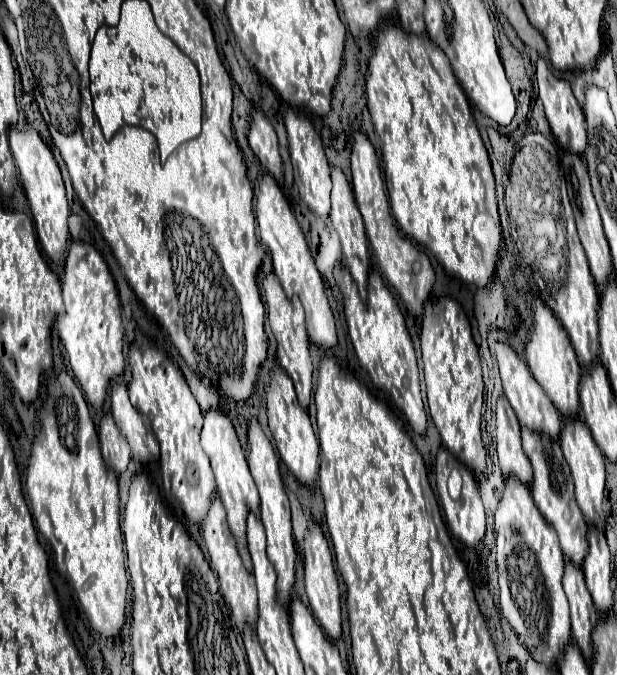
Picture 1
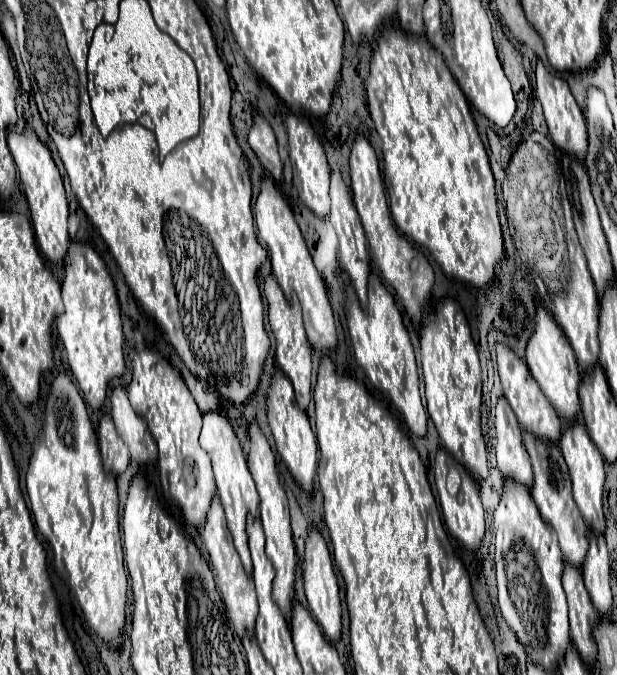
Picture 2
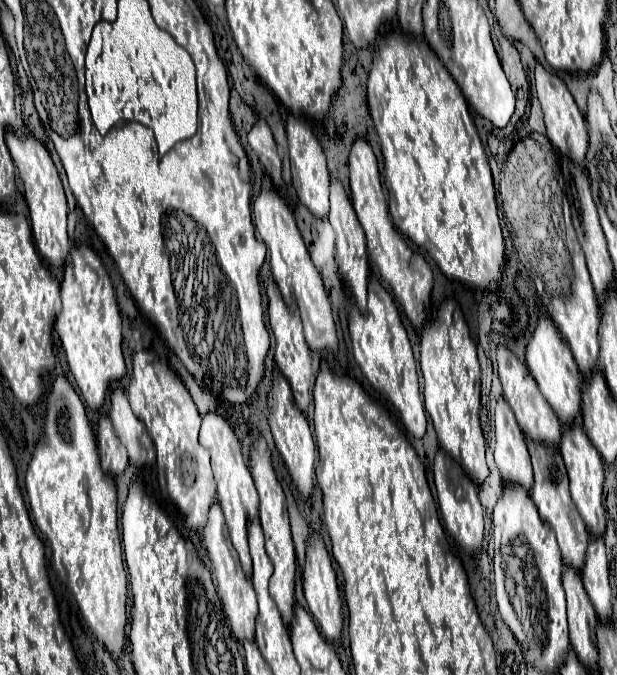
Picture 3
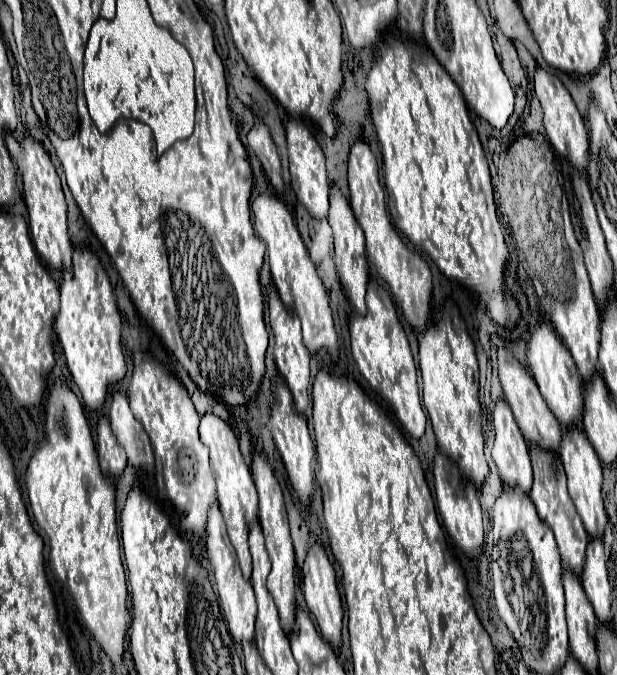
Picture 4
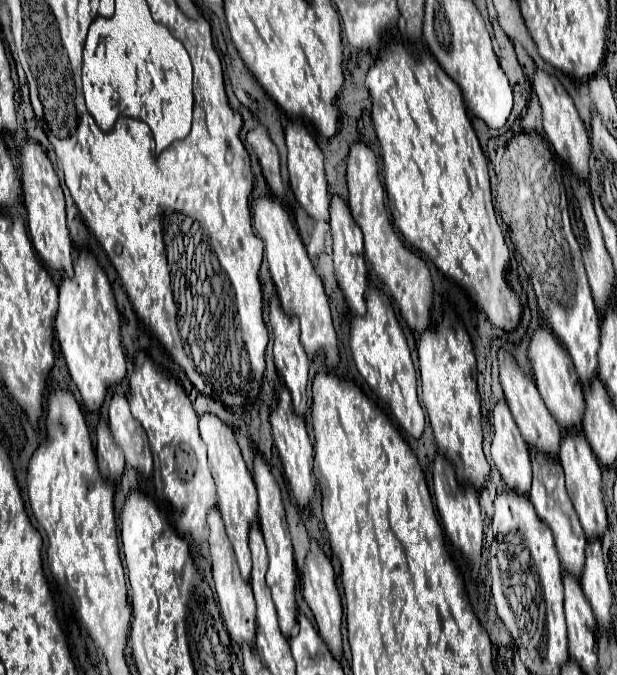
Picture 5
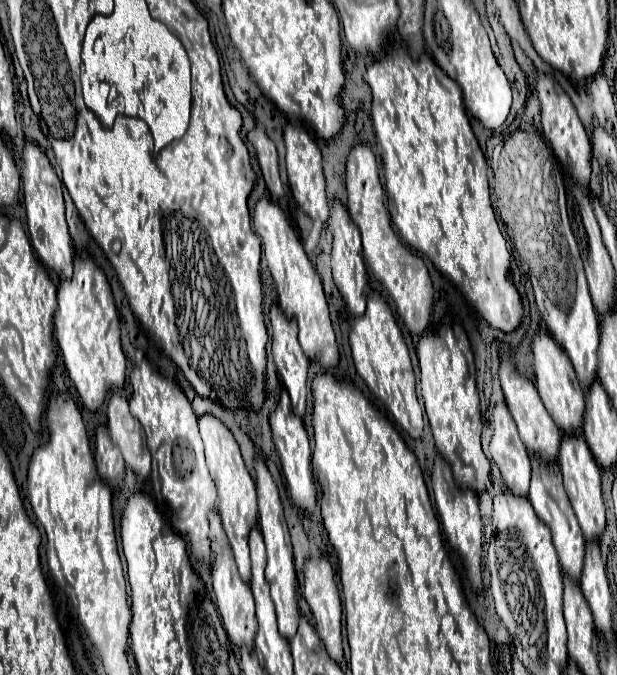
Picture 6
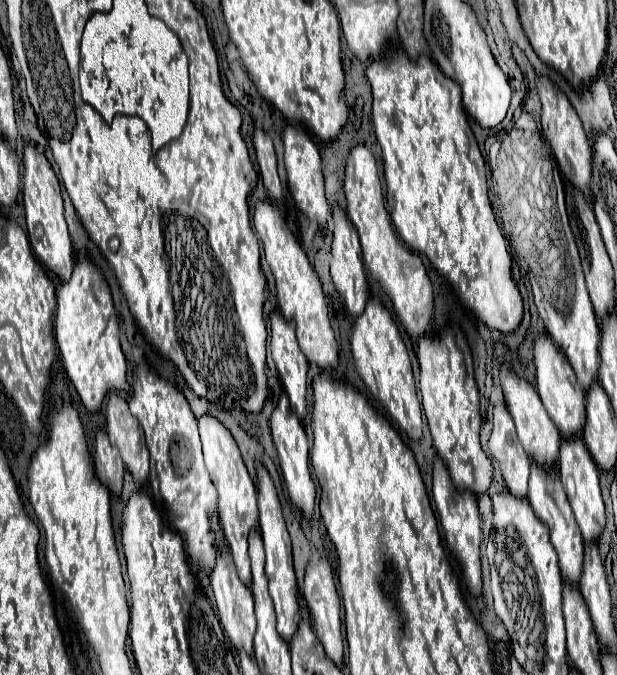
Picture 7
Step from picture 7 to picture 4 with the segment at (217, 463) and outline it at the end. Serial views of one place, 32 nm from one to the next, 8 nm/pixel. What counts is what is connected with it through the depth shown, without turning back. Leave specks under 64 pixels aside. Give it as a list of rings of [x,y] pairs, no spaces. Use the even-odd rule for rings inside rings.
[[[204,414],[200,420],[200,440],[208,446],[210,450],[210,466],[218,484],[218,504],[228,528],[228,536],[230,542],[238,554],[238,562],[242,568],[242,576],[246,580],[250,580],[250,572],[252,572],[252,560],[250,560],[250,550],[248,550],[248,522],[254,520],[256,512],[258,512],[258,494],[250,476],[250,470],[240,454],[238,448],[238,438],[232,432],[232,428],[218,418],[216,414]]]

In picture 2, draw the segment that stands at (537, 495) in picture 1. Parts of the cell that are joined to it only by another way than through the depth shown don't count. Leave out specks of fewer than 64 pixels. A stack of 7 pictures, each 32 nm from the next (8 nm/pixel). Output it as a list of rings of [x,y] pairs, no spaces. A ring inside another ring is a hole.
[[[524,432],[524,446],[526,446],[526,450],[528,450],[530,458],[532,458],[532,466],[534,466],[534,486],[532,486],[532,490],[530,490],[532,500],[536,502],[542,520],[548,522],[548,524],[556,530],[558,542],[560,542],[560,550],[562,550],[562,554],[564,554],[564,560],[566,560],[568,564],[580,568],[582,562],[584,562],[584,556],[586,556],[586,552],[588,552],[588,528],[586,528],[586,524],[582,524],[582,520],[580,520],[580,526],[578,526],[578,522],[574,520],[574,516],[572,516],[572,512],[570,512],[570,504],[568,504],[568,502],[560,496],[560,492],[552,486],[550,474],[548,474],[548,462],[546,462],[546,458],[544,458],[542,450],[540,450],[540,446],[542,446],[540,440],[536,440],[534,436],[530,436],[528,432]]]

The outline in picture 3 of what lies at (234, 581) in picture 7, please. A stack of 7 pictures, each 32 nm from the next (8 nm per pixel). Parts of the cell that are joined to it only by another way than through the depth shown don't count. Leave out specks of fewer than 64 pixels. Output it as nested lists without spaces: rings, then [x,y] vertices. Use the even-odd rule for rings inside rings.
[[[214,502],[210,506],[208,512],[208,524],[202,532],[202,540],[204,546],[208,550],[208,558],[212,562],[212,570],[214,570],[214,580],[216,580],[216,592],[222,600],[222,608],[224,608],[224,616],[230,624],[232,634],[236,636],[236,640],[252,640],[254,638],[254,620],[256,620],[256,594],[252,588],[252,582],[244,576],[242,568],[240,568],[240,560],[236,556],[236,550],[232,548],[226,524],[224,524],[224,514],[218,502]]]

